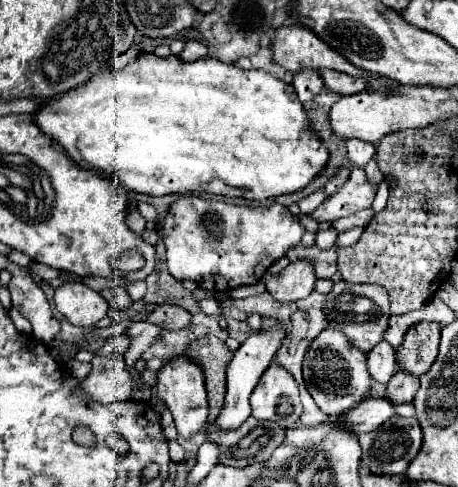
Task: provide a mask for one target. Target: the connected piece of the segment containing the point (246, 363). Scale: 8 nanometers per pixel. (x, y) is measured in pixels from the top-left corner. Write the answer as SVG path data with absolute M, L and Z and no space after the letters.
M274 326L266 332L252 332L248 336L248 340L234 352L228 368L226 368L226 396L224 396L224 406L220 410L220 414L210 422L210 426L220 428L222 432L228 432L232 428L240 428L240 424L244 424L244 420L248 420L250 416L250 394L254 390L254 386L258 384L260 376L264 374L264 370L270 366L270 362L274 360L280 342L284 338L284 326Z

